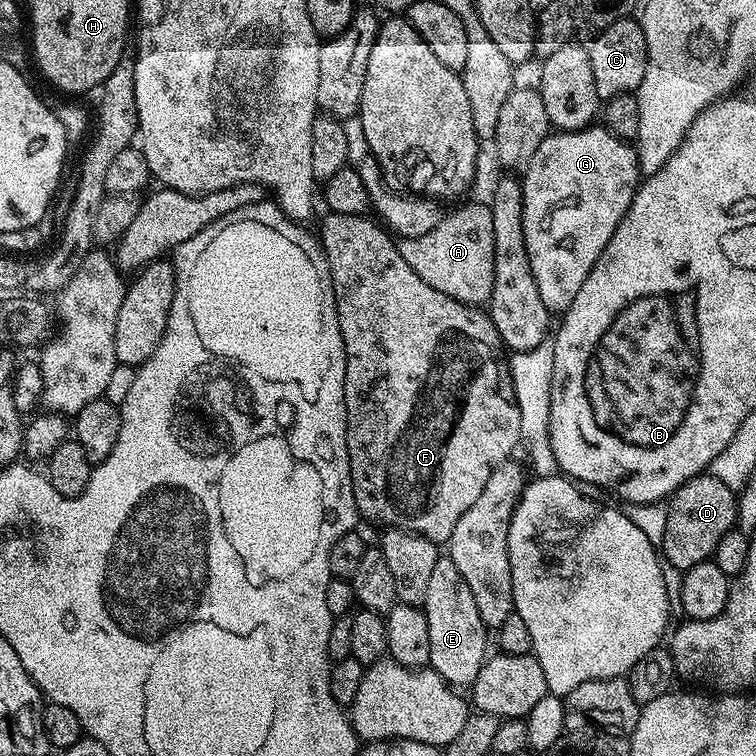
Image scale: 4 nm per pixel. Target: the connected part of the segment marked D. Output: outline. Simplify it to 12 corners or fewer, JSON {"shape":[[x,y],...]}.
{"shape":[[716,476],[667,501],[663,559],[687,570],[738,524],[738,496]]}

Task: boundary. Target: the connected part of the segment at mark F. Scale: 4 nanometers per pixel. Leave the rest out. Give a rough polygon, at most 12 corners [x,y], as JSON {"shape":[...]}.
{"shape":[[318,239],[357,513],[447,542],[521,443],[483,307]]}

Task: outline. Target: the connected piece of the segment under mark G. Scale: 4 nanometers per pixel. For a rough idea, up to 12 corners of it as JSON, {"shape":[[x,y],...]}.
{"shape":[[603,126],[556,130],[522,172],[522,230],[563,314],[642,183]]}

